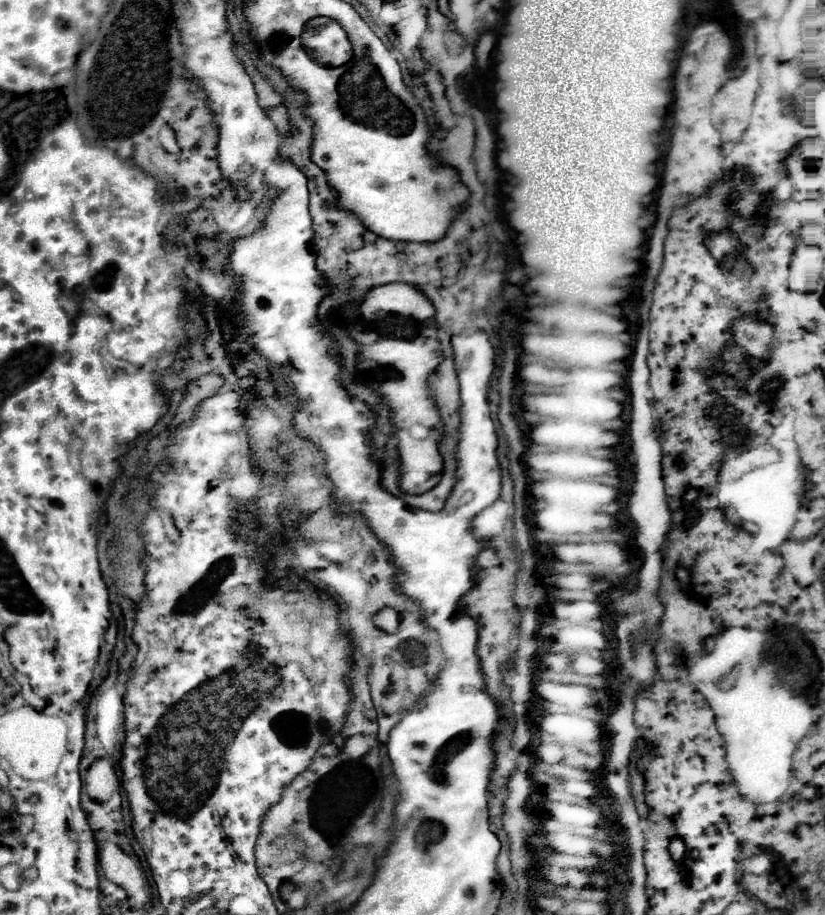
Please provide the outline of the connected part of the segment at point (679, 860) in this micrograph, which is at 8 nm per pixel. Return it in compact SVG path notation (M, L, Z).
M678 836L670 838L668 852L670 852L670 856L674 858L676 864L684 864L684 858L686 858L686 844L684 844L682 838L678 838Z

